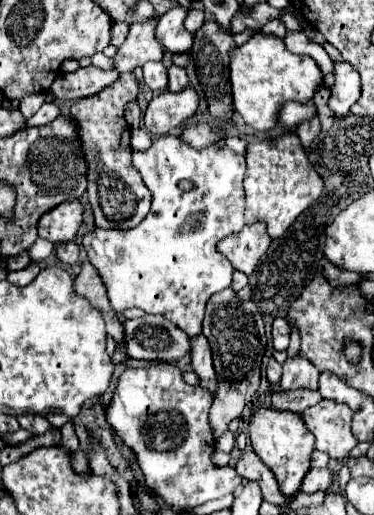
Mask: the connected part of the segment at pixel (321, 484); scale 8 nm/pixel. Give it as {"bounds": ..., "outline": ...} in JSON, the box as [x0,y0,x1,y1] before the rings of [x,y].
{"bounds":[302,467,334,493],"outline":[[[314,467],[308,471],[306,479],[302,481],[302,491],[304,493],[316,493],[316,491],[330,493],[332,481],[334,481],[334,473],[328,467],[322,467],[322,469]]]}

